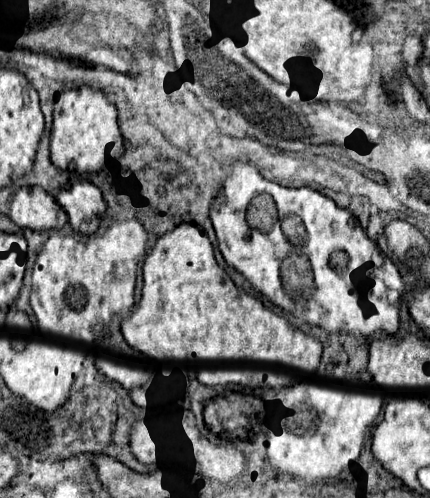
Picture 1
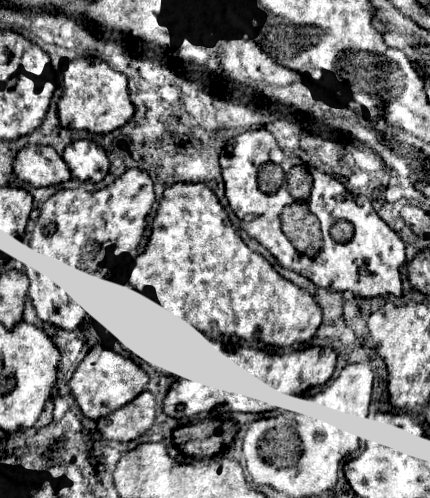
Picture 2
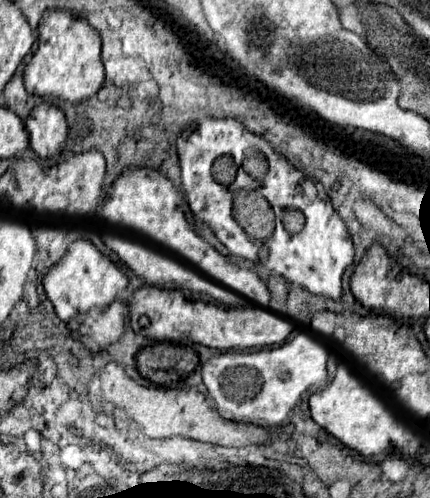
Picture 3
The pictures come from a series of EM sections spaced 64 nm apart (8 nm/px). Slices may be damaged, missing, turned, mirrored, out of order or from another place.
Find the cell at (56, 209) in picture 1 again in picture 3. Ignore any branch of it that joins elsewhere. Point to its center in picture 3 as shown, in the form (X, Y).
(2, 132)

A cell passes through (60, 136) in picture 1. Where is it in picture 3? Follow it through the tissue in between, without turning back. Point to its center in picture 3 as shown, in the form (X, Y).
(68, 62)

